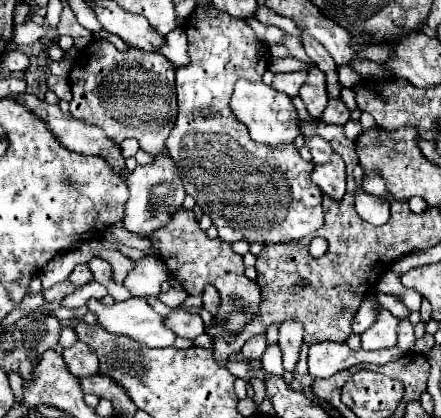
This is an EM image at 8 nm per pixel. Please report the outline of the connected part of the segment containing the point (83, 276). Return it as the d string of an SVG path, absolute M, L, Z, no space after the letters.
M80 263L80 265L76 265L74 267L74 271L70 273L70 277L68 277L76 287L80 287L80 285L86 285L88 281L92 281L92 271L90 271L90 267L88 267L88 263Z

